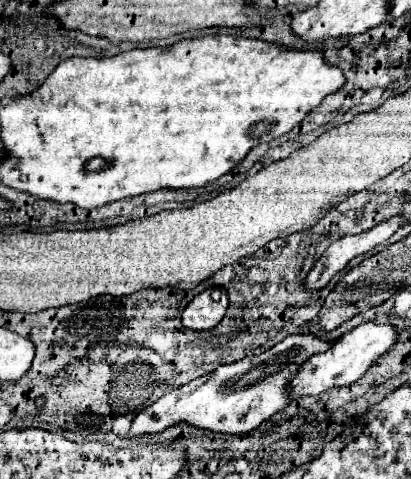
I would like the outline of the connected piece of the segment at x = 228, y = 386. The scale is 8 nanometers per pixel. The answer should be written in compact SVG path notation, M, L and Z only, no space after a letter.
M294 334L262 352L254 358L244 358L232 364L222 364L214 372L204 374L170 394L162 396L152 406L144 408L134 420L130 430L124 434L128 438L162 432L174 424L190 424L194 428L224 432L224 434L246 434L260 426L260 422L268 420L276 412L284 410L284 396L280 396L280 388L284 380L288 380L288 372L300 364L300 360L308 360L308 356L316 352L324 352L330 342L324 342L312 334Z

